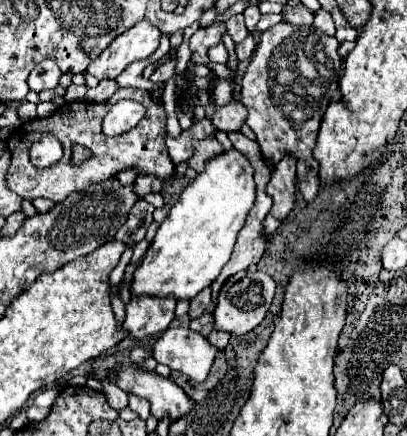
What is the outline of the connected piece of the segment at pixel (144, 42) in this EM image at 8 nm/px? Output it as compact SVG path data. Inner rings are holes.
M139 22L125 34L117 36L109 44L109 48L105 48L101 56L89 64L87 72L97 80L117 78L131 62L149 58L157 50L159 40L161 40L159 28L155 28L151 22Z

